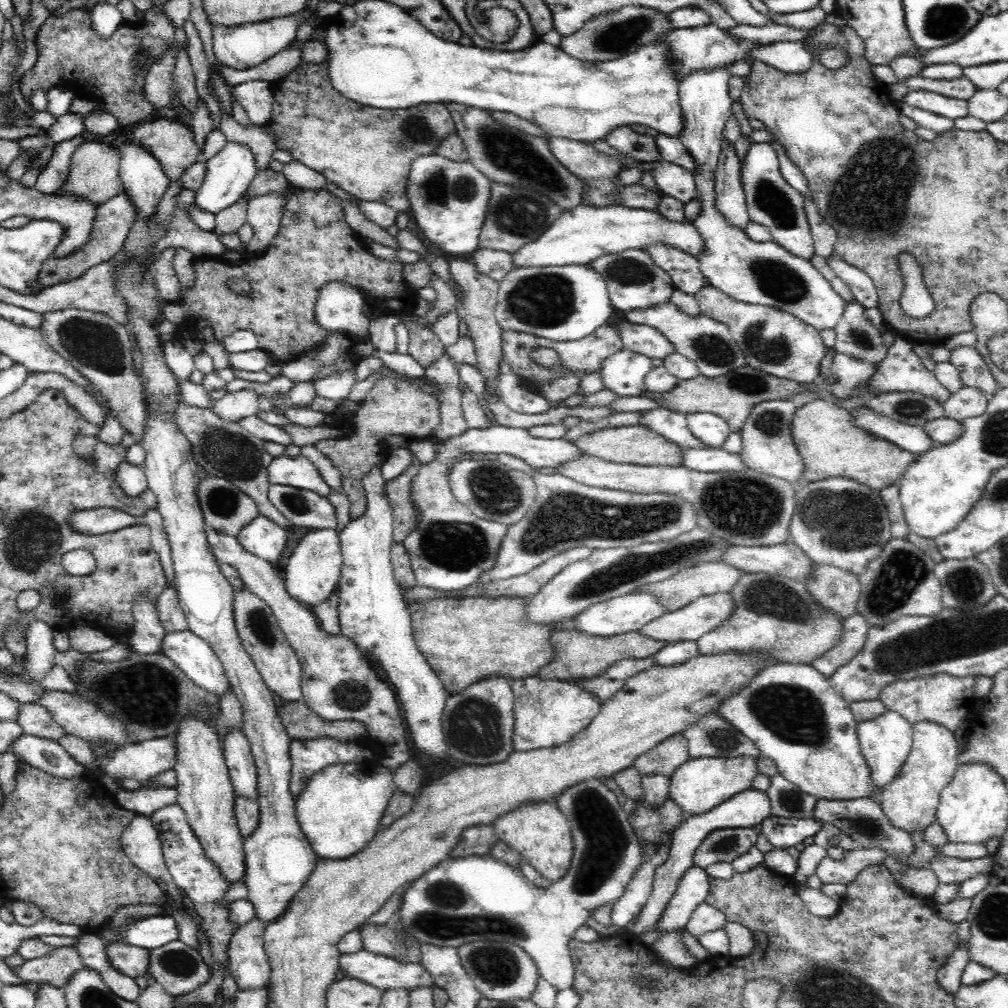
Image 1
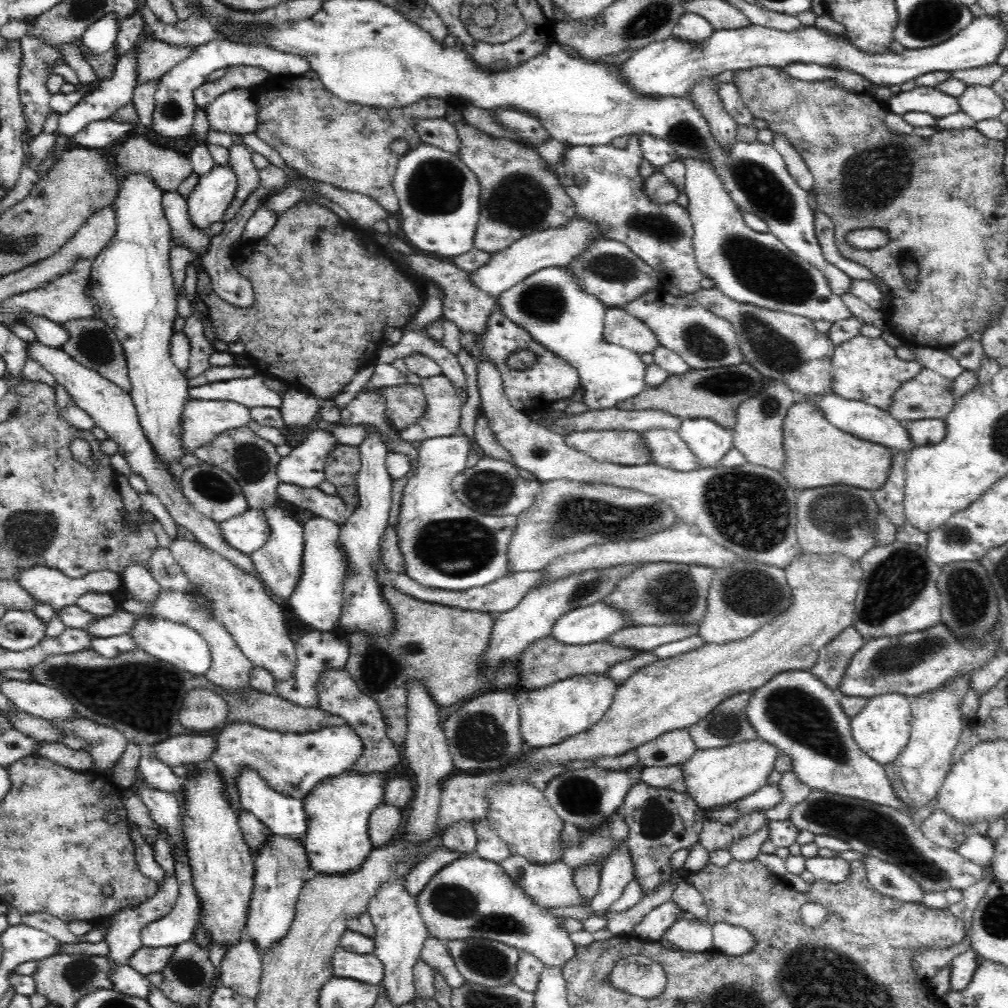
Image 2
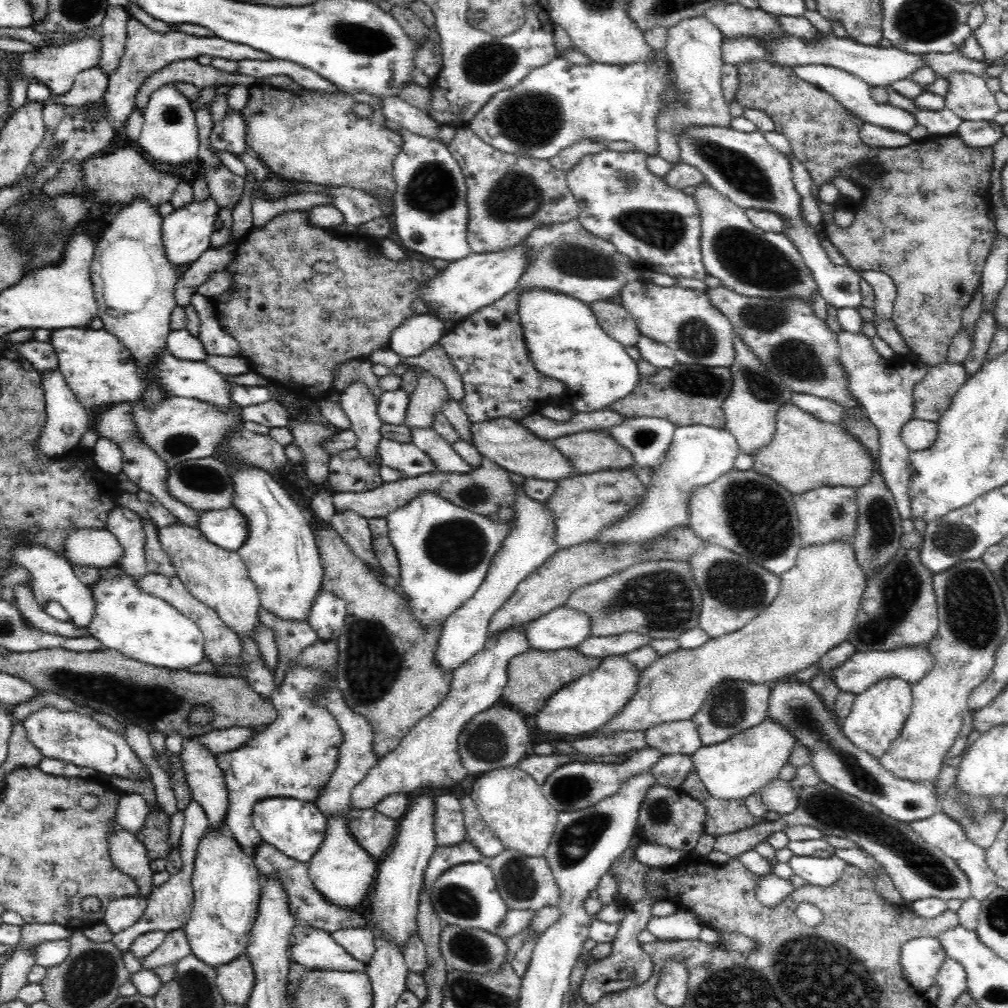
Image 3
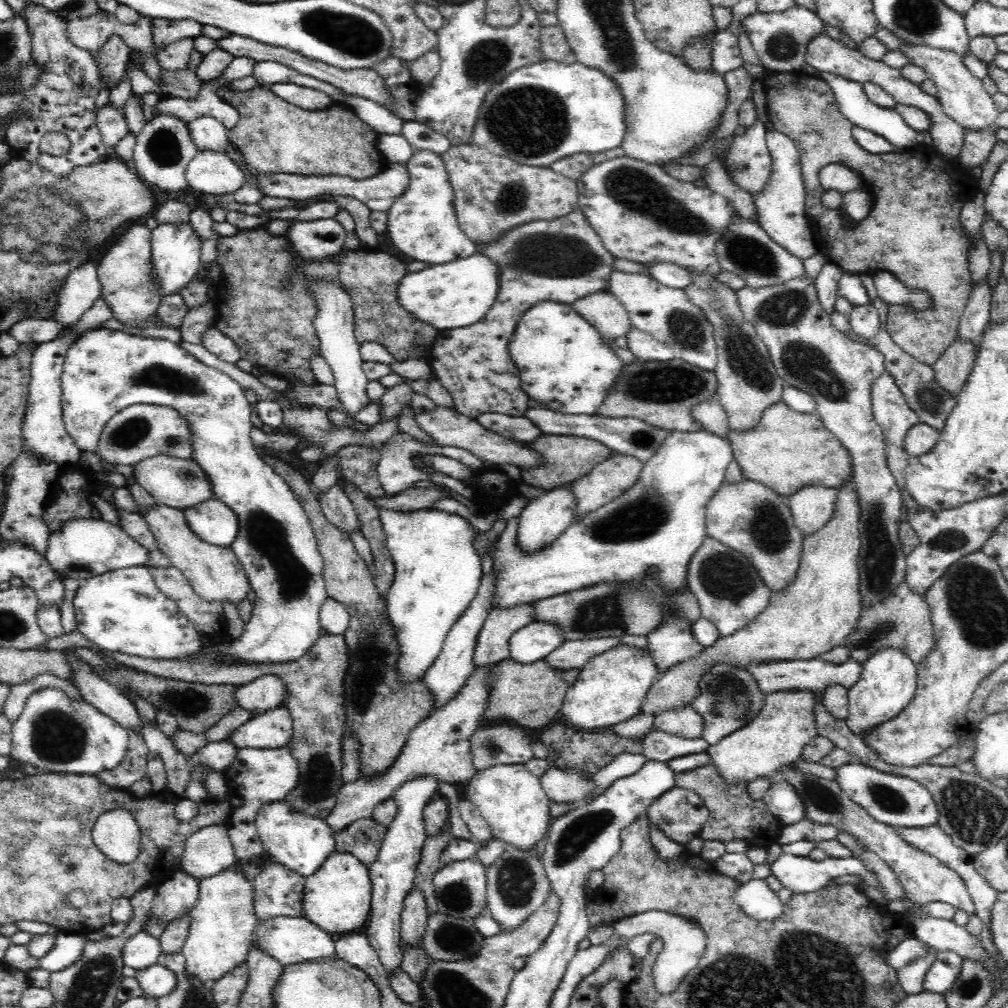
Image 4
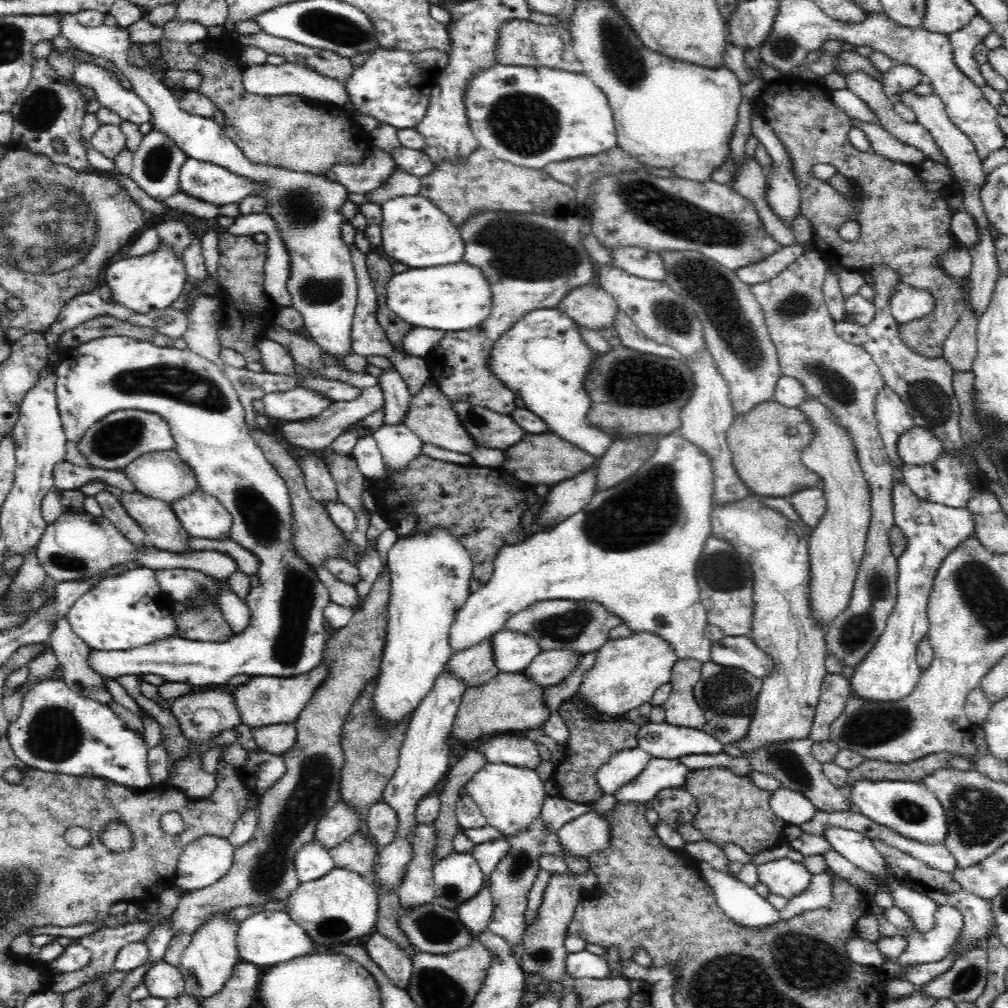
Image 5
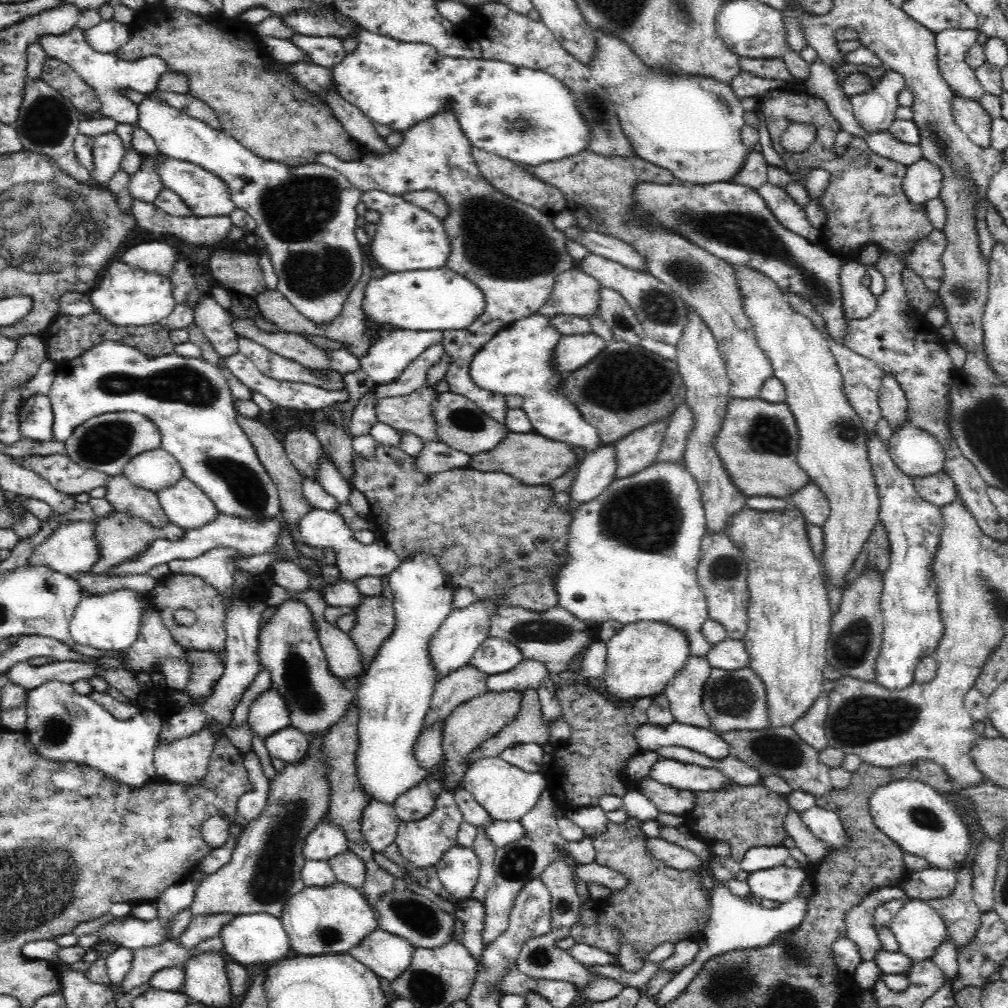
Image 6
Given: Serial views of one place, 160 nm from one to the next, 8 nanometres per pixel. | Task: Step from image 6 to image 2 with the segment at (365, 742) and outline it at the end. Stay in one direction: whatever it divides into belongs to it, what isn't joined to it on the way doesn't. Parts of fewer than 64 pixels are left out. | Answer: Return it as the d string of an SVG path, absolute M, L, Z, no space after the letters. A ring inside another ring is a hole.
M463 432L452 436L430 437L423 440L418 451L418 466L403 490L397 535L407 575L415 582L439 590L468 590L494 582L507 572L506 550L516 527L517 516L488 516L468 508L456 498L451 487L452 479L466 468L466 462L474 450L472 441Z

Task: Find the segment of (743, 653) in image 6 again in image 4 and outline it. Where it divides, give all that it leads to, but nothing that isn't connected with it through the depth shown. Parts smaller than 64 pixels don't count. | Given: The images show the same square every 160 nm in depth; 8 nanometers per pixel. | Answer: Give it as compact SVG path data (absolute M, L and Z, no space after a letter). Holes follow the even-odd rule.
M850 657L843 664L831 664L821 658L812 660L774 661L772 664L750 665L747 672L754 675L764 695L775 692L814 692L822 694L830 686L843 686L850 690L862 675L863 664Z

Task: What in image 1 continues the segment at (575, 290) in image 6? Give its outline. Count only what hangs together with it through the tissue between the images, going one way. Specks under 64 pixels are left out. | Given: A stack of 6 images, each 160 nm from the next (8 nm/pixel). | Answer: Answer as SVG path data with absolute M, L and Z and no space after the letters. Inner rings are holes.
M629 321L616 322L615 328L626 349L643 354L648 358L662 358L676 353L674 347L658 329Z

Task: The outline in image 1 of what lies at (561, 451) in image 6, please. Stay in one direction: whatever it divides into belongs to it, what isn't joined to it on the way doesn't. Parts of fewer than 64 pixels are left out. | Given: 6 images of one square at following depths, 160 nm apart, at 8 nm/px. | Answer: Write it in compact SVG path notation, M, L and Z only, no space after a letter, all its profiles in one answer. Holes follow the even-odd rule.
M641 425L614 426L598 429L584 434L573 443L580 447L582 453L616 464L635 464L648 467L680 466L684 463L684 449L675 442L650 431Z

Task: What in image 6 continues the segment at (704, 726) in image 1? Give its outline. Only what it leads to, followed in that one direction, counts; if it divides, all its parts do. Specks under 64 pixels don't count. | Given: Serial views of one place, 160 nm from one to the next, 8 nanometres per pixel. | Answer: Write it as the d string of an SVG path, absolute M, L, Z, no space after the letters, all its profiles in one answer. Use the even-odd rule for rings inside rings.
M714 668L703 687L701 702L710 720L709 730L720 736L727 732L742 732L742 730L756 732L769 726L765 686L750 668L730 671Z

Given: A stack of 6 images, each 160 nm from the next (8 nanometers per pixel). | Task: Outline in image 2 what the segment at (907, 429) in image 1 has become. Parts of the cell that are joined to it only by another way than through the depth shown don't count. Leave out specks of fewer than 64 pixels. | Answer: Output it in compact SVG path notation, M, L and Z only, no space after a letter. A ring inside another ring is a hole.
M828 392L822 400L817 402L817 405L830 424L858 438L869 440L874 444L882 444L892 450L898 450L898 452L905 452L906 454L912 452L912 449L916 447L909 437L905 422L896 420L888 410L878 408L867 402L846 400L832 392Z

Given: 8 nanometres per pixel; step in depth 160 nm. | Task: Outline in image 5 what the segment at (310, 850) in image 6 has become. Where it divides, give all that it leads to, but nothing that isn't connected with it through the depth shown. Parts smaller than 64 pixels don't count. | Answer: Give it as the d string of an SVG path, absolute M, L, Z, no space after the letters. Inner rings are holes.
M346 801L339 802L318 821L314 838L326 848L334 848L336 844L344 842L359 828L359 812L346 805Z

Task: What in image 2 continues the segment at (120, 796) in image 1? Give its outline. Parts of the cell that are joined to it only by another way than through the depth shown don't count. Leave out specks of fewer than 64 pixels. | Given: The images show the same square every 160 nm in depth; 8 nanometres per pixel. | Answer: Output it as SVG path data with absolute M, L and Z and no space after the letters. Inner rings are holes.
M149 744L140 745L140 748L142 751L138 768L142 780L150 785L150 789L161 790L176 796L183 786L183 777L176 776L172 768L162 764L156 757L150 757Z

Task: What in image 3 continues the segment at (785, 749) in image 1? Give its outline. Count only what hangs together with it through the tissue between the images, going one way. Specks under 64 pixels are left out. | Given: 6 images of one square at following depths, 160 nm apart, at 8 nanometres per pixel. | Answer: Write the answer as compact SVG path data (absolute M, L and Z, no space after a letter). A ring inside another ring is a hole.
M790 678L774 683L766 712L767 718L787 728L787 732L795 738L797 746L802 745L806 747L806 751L810 751L808 765L818 773L821 783L828 783L838 793L858 798L886 816L902 822L924 820L937 812L938 802L933 794L934 786L929 782L912 783L906 779L898 779L882 766L879 759L856 748L856 745L844 736L840 718L834 716L832 710L826 709L826 705L809 683L790 681Z

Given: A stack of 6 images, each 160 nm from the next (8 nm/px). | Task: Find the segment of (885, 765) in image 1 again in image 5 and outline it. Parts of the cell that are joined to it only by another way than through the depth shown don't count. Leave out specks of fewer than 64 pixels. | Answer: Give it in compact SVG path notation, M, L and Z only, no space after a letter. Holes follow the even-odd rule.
M895 484L891 492L893 498L893 515L895 526L899 528L907 544L905 551L898 559L898 588L897 601L893 606L893 611L887 618L887 625L884 632L878 637L876 644L870 650L870 653L859 663L854 674L850 678L851 691L853 696L859 700L869 700L869 702L898 702L909 696L918 685L920 675L923 672L916 660L916 648L918 640L922 636L928 635L928 615L926 615L926 602L932 590L934 577L937 575L939 564L942 564L943 558L954 548L968 537L975 536L975 519L967 507L950 508L941 504L928 503L920 500L914 492L902 484Z

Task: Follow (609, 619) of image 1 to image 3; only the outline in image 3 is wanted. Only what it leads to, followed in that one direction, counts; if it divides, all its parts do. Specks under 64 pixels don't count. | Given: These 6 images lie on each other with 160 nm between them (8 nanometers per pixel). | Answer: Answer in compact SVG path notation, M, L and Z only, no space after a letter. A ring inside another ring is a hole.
M559 606L527 624L528 648L538 651L558 651L575 648L590 638L591 619L583 612Z

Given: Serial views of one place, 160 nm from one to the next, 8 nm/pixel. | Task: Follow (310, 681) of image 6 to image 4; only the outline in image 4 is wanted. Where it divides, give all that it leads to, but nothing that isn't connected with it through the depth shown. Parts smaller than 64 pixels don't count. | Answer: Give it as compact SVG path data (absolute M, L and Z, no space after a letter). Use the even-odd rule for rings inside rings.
M101 327L78 334L78 336L70 342L70 346L68 346L68 350L66 350L64 356L61 374L61 407L63 412L63 424L65 425L66 432L75 440L79 449L84 453L96 453L101 432L106 424L108 424L108 421L123 408L134 404L158 404L161 406L168 406L173 408L173 410L177 410L182 416L185 416L185 420L187 420L187 424L189 424L191 442L193 442L194 454L192 454L192 457L194 457L194 463L201 466L207 478L209 478L214 498L227 504L237 514L239 520L238 534L235 536L234 542L230 547L238 557L238 560L243 564L243 569L249 578L251 589L254 590L254 594L256 594L256 600L253 603L250 622L245 624L242 634L238 638L226 643L227 649L224 658L228 658L228 661L232 661L232 663L267 664L276 662L292 663L293 661L298 661L298 658L302 657L304 652L306 652L322 634L319 610L320 606L322 606L324 601L329 597L325 585L325 576L323 575L325 564L323 564L323 558L319 552L315 534L309 523L309 519L306 518L305 510L300 508L299 500L294 496L294 493L290 490L286 481L282 479L277 472L274 472L274 469L270 467L270 465L260 459L260 456L256 453L256 447L254 447L253 440L250 439L250 430L252 430L253 427L251 423L253 411L252 404L244 397L244 389L229 374L217 368L212 368L210 365L202 364L202 361L199 361L196 357L190 356L190 353L186 353L178 343L174 343L167 339L143 337L142 335L135 335L118 330L107 330Z

